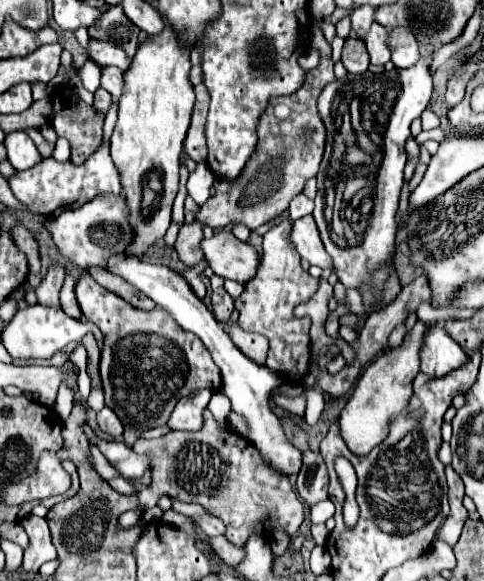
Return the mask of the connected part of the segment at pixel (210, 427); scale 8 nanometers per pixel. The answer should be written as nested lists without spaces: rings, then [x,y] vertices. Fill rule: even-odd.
[[[208,409],[204,411],[202,431],[170,431],[160,439],[140,439],[132,449],[152,455],[152,489],[184,503],[202,505],[224,521],[226,539],[236,547],[244,547],[250,535],[258,533],[268,537],[274,529],[296,535],[304,521],[304,505],[294,493],[288,477],[276,475],[248,439],[234,433],[228,425],[216,425]],[[266,521],[270,521],[270,527],[260,527]]]

